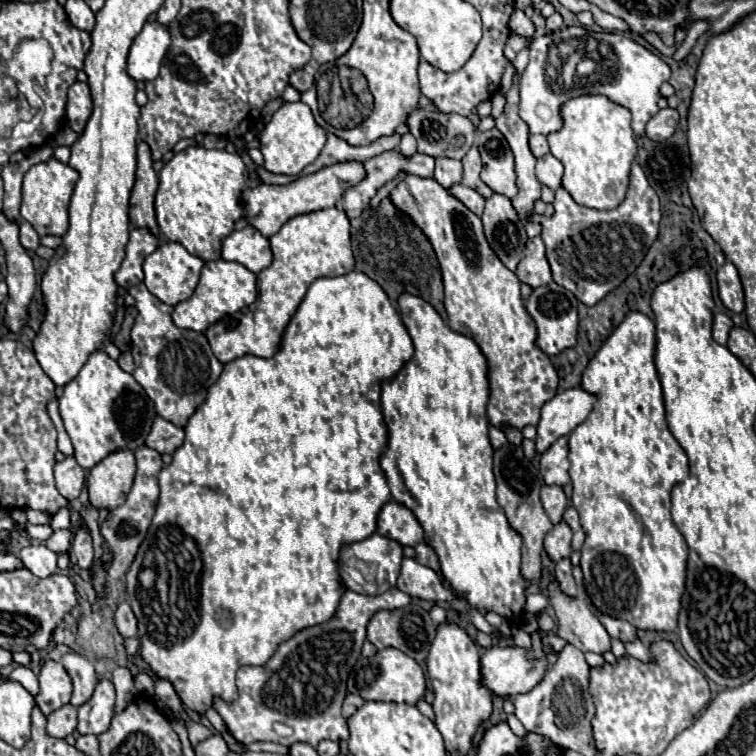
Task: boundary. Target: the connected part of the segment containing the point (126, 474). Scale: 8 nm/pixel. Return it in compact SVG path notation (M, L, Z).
M115 450L105 456L87 478L89 500L95 508L121 506L133 486L137 466L131 450Z

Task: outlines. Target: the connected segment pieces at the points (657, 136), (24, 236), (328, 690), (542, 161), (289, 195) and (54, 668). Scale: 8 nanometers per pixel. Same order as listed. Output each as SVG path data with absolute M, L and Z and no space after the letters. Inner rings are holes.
M663 108L659 110L649 122L647 122L647 128L645 128L645 136L653 142L663 142L667 140L669 136L673 136L675 128L677 128L677 122L679 122L679 114L677 110L673 108Z
M23 220L21 222L21 226L19 226L19 238L21 238L21 244L23 244L23 248L27 248L27 250L37 250L39 248L39 234L35 232L35 228L27 222L27 220Z
M391 588L381 596L365 596L347 590L341 596L339 608L331 620L305 628L297 634L299 640L291 640L291 646L297 648L287 648L287 658L283 660L281 668L273 670L271 664L241 666L237 670L239 698L233 702L225 702L215 696L213 708L219 712L233 738L241 744L265 740L285 746L293 742L317 746L317 742L321 740L347 740L349 730L345 718L341 716L341 704L347 694L349 670L361 656L363 630L377 610L403 608L409 602L411 598L397 588ZM277 722L287 724L293 734L289 738L279 736L273 728Z
M553 154L539 158L537 160L537 178L539 178L541 184L549 186L551 190L559 188L561 178L563 178L563 164Z
M347 162L347 164L327 166L327 168L319 170L319 172L303 176L303 178L299 178L299 180L295 180L291 184L285 184L285 186L259 184L257 188L247 188L241 194L241 202L243 202L243 208L245 208L245 220L247 220L249 226L259 230L265 238L271 238L293 216L337 206L341 194L347 188L355 186L359 180L363 180L363 174L365 174L365 170L363 170L361 162Z
M47 660L39 672L39 694L35 696L37 706L45 716L69 704L71 680L59 662Z

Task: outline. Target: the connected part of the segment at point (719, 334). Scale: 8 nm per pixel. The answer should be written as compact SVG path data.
M715 314L713 318L713 340L721 346L727 346L729 330L733 328L733 320L727 314Z

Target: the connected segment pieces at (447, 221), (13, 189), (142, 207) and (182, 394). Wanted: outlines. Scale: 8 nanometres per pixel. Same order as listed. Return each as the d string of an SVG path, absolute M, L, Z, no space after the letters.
M407 174L405 180L401 180L389 192L389 200L401 214L409 216L411 222L429 238L437 254L445 286L447 326L459 334L473 338L487 358L491 388L487 404L489 422L497 428L519 426L523 430L527 424L537 426L543 404L557 394L559 378L549 358L541 350L535 350L535 322L531 322L531 316L525 310L525 302L519 296L519 278L497 258L497 254L487 244L481 218L467 210L467 206L463 206L463 202L459 202L455 196L451 196L435 178L421 178L415 174Z
M43 145L41 148L42 152L34 152L30 156L27 156L25 160L21 160L21 162L15 162L15 164L9 162L9 164L5 164L1 168L1 178L5 182L5 204L3 204L3 212L9 218L21 220L21 216L19 216L19 204L21 204L21 180L23 180L23 174L33 164L41 161L45 162L53 157L53 147Z
M137 142L137 180L131 192L131 226L147 226L159 234L159 226L155 220L153 200L157 192L157 172L153 170L153 158L147 142Z
M145 284L129 288L129 294L135 298L135 306L139 310L135 326L131 330L131 352L135 358L133 378L153 400L157 414L169 420L171 424L183 428L193 416L195 408L205 400L209 386L217 382L223 364L211 352L207 336L193 330L177 328L171 320L173 306L167 306L159 298L155 298Z

